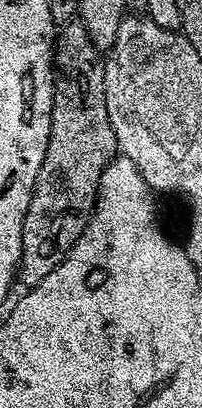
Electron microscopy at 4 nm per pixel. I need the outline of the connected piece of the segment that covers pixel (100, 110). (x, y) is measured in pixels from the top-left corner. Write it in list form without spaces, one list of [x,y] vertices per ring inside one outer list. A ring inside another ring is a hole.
[[[75,18],[57,29],[54,42],[54,105],[50,119],[50,137],[40,174],[32,194],[28,214],[24,216],[22,257],[16,273],[26,288],[35,288],[77,244],[86,228],[104,170],[119,155],[116,130],[108,118],[104,90],[103,53],[88,38],[81,19]]]

